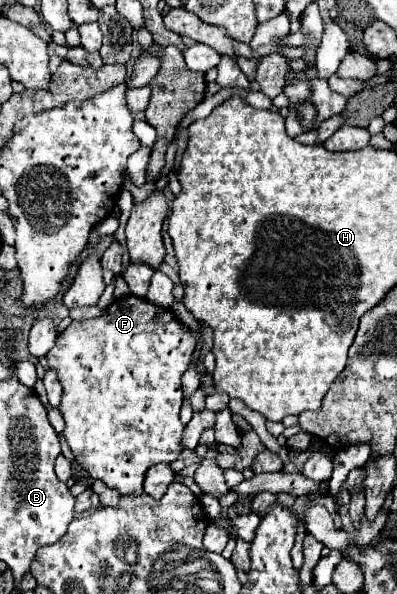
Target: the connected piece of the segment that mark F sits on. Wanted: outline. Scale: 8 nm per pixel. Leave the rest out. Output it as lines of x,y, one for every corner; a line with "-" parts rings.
125,295
121,299
115,299
103,315
95,317
95,319
85,319
85,321
73,321
63,333
59,333
57,337
57,343
55,347
47,353
47,363
51,369
57,371
59,375
59,381
63,385
63,397
61,397
61,405
59,405
59,411
65,419
65,431
63,431
63,437
67,439
77,463
93,477
93,479
101,479
105,481
109,487
115,487
119,489
121,495
127,495
127,493
133,493
133,495
139,495
143,493
143,477
145,477
145,471
155,465
155,463
171,463
179,457
181,453
181,433
183,433
183,423
179,421
179,409
181,409
181,403
183,403
183,391
181,391
181,375
187,371
189,363
191,363
191,353
195,349
195,343
197,343
197,337
195,333
183,325
181,321
177,321
175,313
171,309
165,309
165,307
159,307
147,299
141,299
141,297
135,297
135,295

